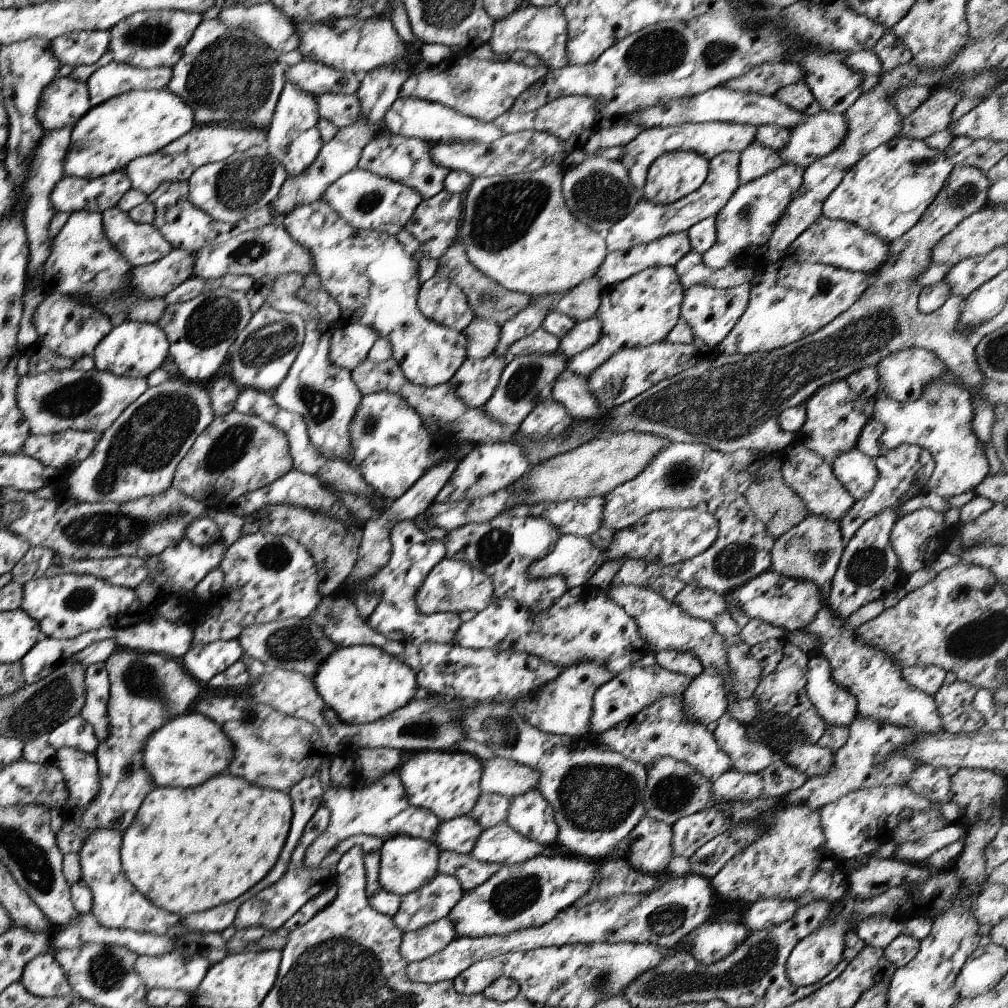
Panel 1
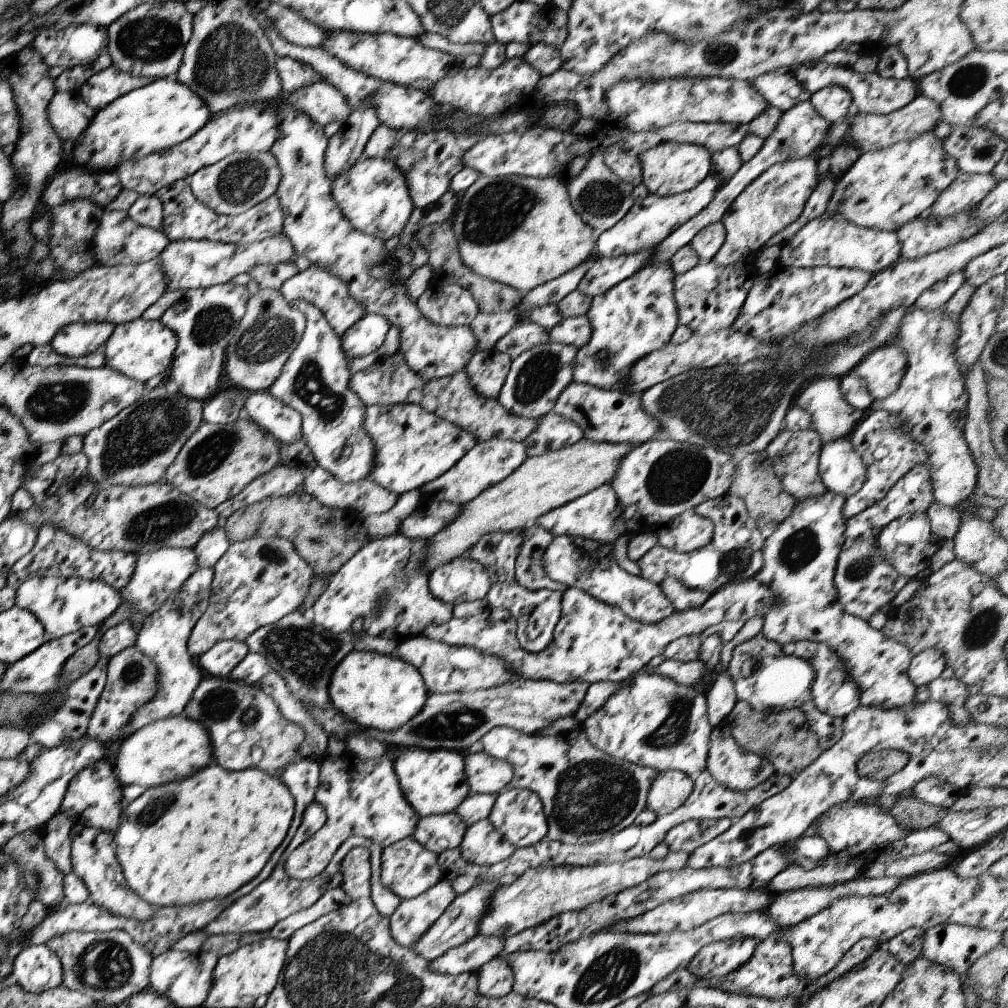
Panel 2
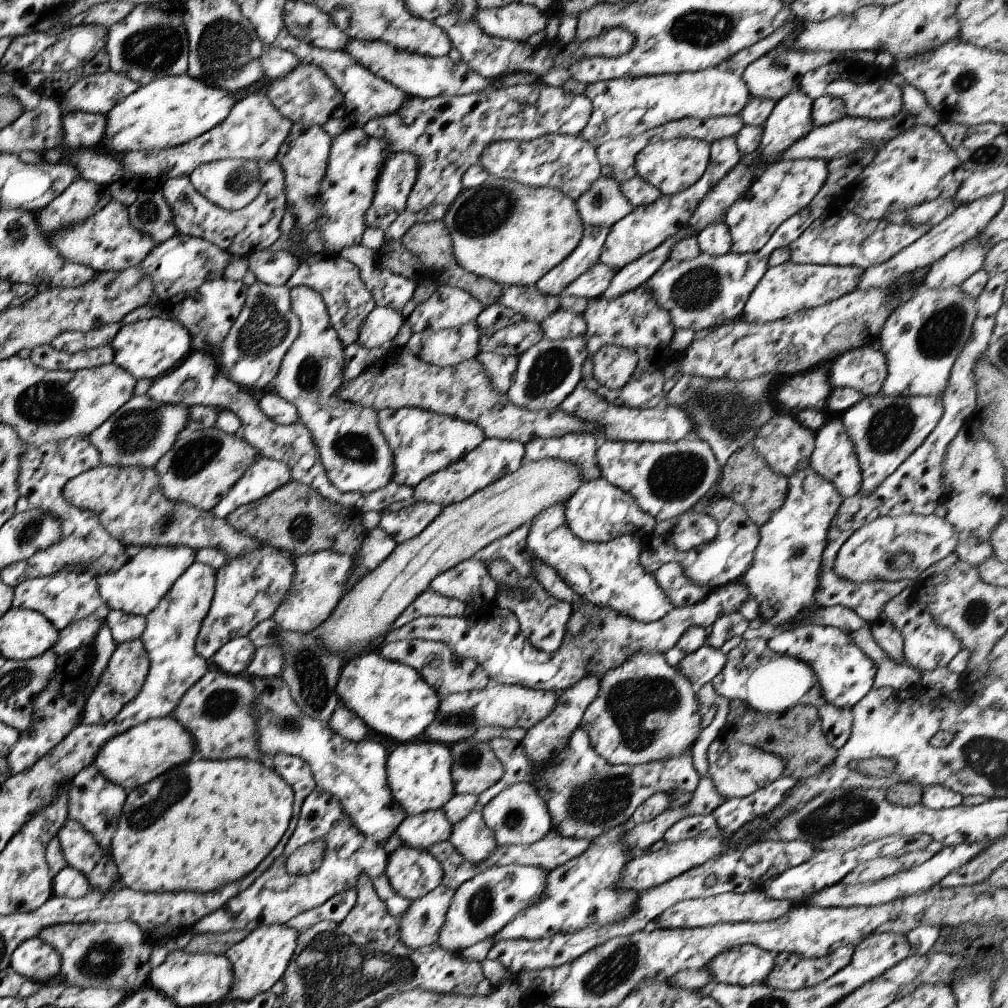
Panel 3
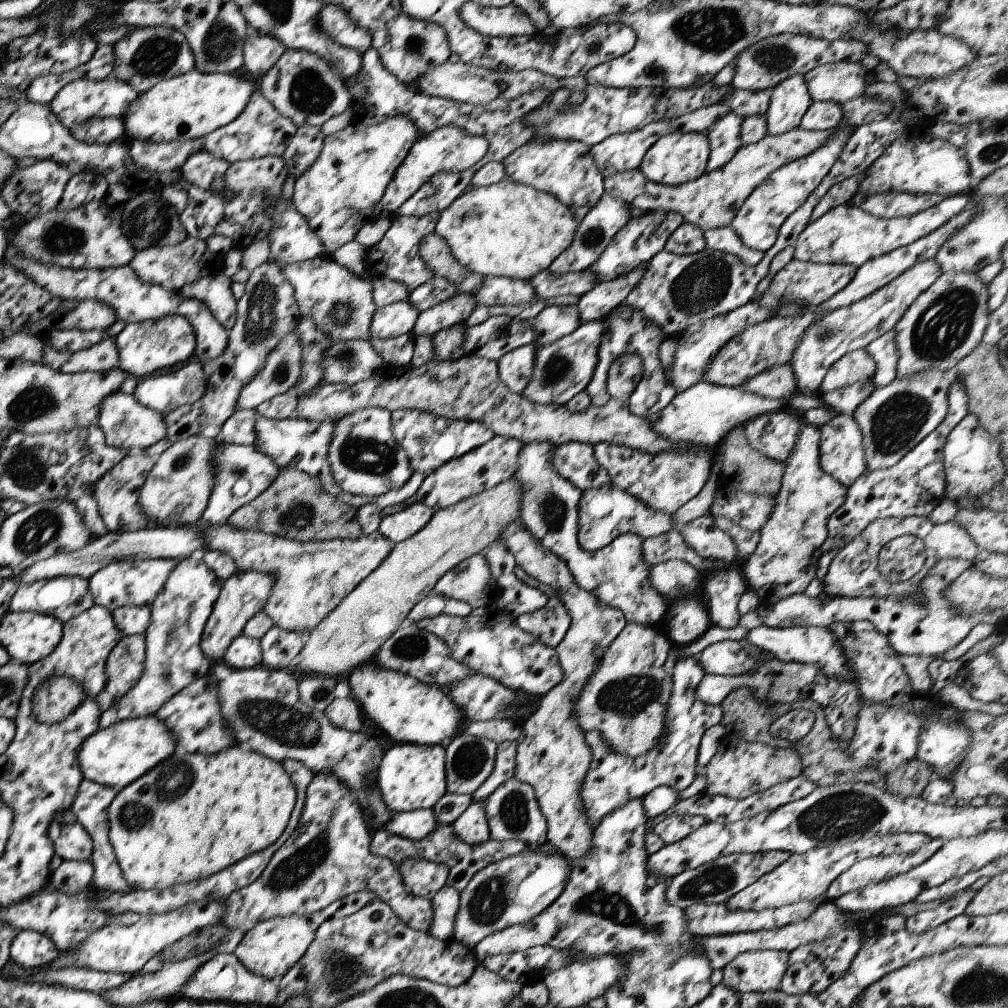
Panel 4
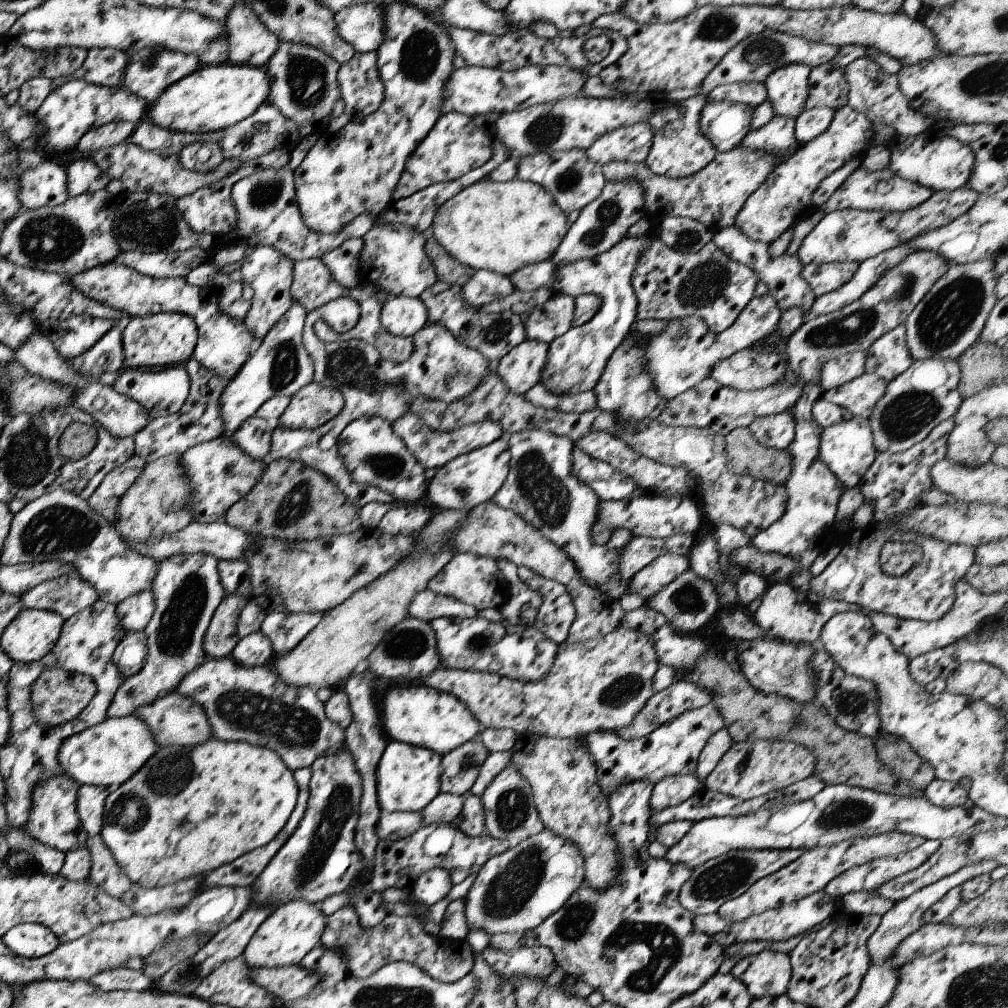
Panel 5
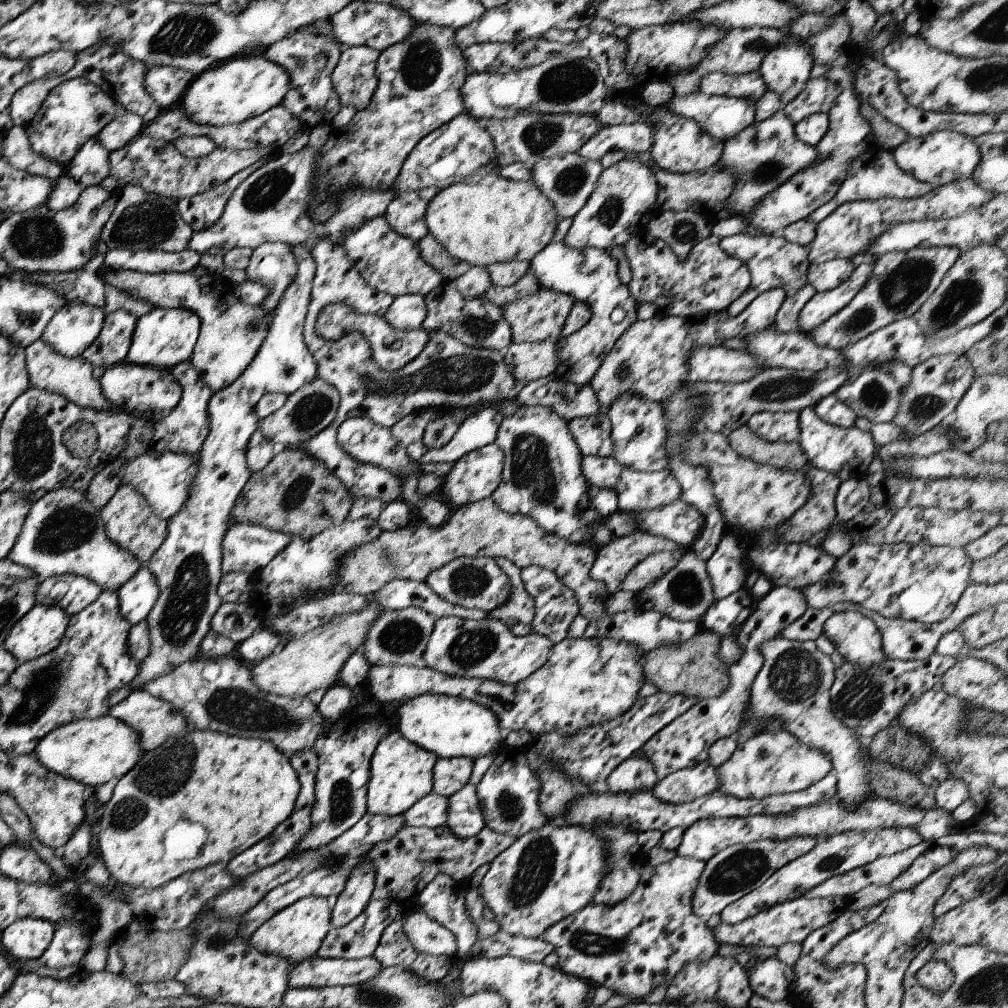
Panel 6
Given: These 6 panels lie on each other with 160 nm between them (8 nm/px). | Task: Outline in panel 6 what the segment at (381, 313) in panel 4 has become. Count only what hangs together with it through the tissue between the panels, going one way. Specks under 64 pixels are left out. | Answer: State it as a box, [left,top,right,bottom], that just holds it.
[383,294,426,330]

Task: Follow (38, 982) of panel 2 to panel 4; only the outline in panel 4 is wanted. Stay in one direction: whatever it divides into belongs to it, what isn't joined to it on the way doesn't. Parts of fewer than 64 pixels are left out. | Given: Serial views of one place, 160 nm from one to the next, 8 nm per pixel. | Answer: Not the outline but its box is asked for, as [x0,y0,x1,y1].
[8,929,59,969]

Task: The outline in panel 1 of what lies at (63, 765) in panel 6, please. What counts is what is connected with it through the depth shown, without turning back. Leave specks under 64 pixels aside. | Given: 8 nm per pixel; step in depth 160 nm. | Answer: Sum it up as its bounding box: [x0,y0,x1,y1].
[142,709,234,788]

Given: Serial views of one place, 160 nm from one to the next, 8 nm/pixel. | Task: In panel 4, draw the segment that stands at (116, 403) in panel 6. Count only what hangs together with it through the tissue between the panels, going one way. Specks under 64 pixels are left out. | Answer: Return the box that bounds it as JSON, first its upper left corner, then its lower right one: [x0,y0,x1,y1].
[133,360,206,416]

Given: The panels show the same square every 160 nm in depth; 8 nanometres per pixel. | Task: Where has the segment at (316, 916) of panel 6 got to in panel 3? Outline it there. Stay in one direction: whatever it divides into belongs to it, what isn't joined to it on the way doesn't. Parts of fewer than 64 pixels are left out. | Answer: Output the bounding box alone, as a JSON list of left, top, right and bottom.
[223,925,298,1001]

